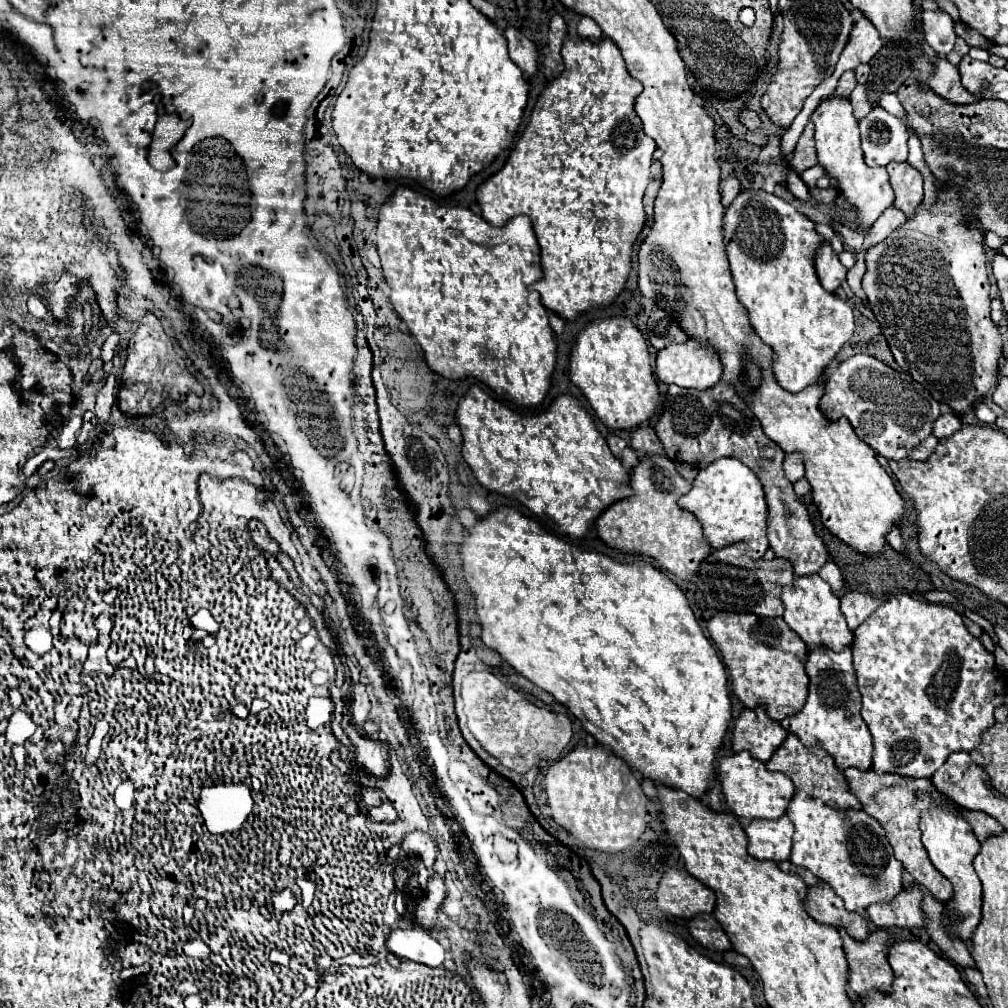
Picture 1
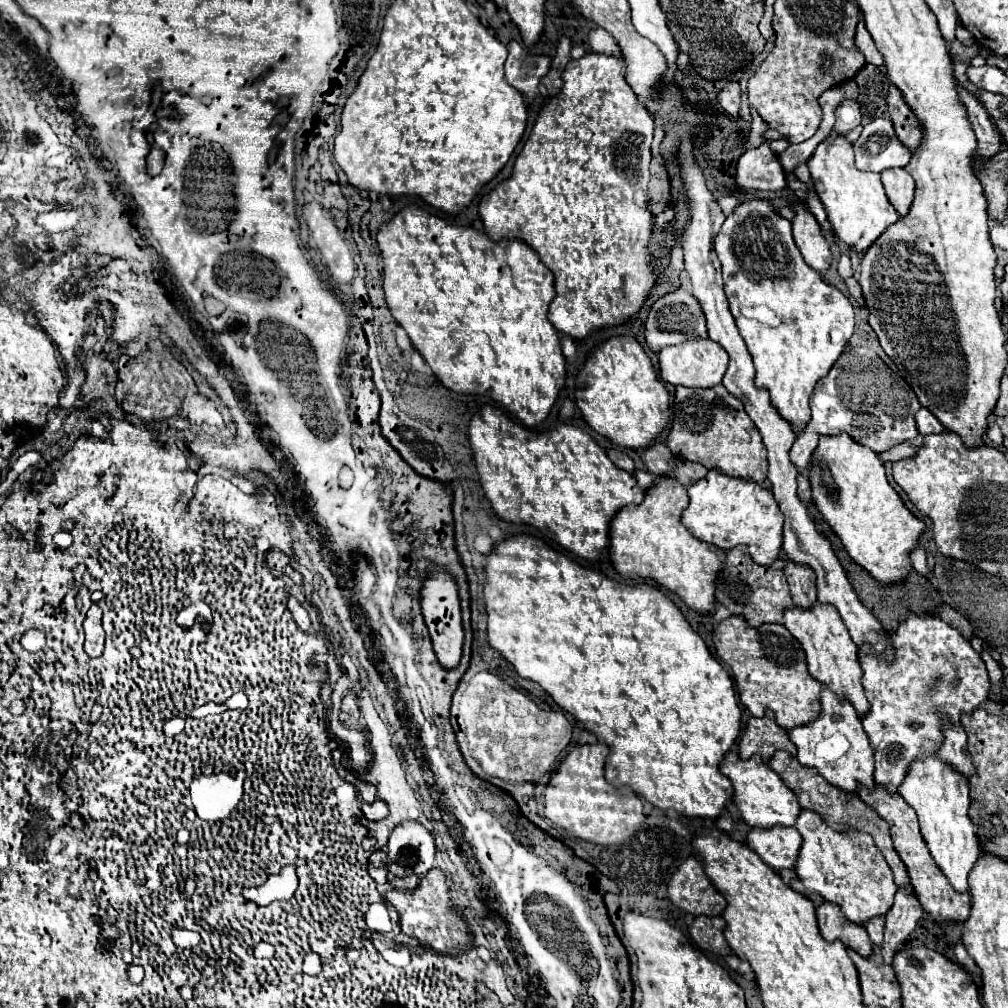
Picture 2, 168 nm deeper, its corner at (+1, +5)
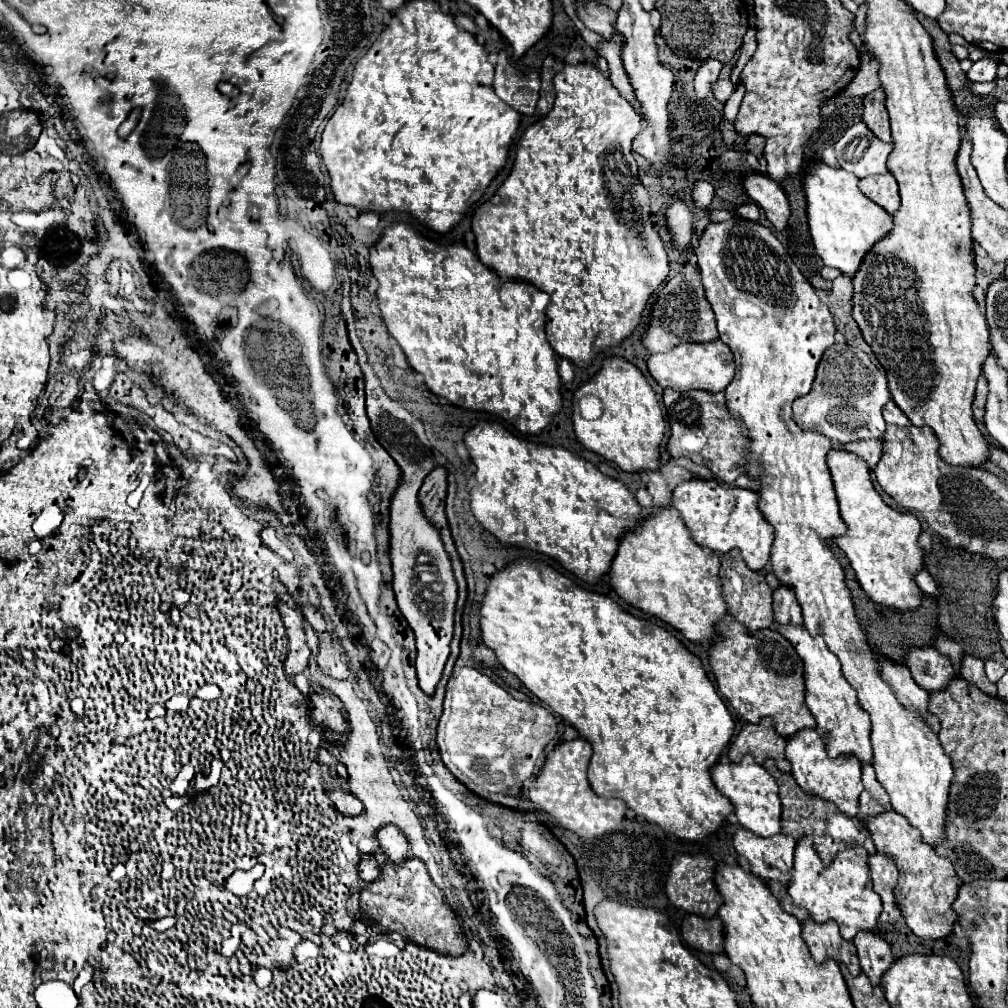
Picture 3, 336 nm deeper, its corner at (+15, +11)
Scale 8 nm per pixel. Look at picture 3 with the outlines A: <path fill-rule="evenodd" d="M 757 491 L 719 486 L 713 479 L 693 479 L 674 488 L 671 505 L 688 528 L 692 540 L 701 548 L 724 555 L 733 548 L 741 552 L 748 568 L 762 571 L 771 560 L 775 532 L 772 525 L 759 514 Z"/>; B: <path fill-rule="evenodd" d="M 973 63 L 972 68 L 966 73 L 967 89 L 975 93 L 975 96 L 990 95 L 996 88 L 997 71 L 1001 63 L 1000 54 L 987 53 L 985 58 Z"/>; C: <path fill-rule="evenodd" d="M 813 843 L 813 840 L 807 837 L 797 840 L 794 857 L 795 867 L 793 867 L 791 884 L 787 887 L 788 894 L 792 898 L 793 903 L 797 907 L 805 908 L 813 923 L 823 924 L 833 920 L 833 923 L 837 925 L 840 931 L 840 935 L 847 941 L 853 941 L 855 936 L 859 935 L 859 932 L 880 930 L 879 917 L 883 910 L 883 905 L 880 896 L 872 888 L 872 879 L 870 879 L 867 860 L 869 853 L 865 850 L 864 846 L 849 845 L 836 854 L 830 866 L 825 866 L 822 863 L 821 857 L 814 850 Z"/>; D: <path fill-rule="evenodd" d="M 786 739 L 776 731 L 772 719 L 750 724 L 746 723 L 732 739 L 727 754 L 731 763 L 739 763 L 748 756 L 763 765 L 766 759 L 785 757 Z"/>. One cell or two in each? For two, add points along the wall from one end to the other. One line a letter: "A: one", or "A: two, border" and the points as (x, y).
A: one
B: two, border (968, 81), (982, 81), (995, 81)
C: one
D: one

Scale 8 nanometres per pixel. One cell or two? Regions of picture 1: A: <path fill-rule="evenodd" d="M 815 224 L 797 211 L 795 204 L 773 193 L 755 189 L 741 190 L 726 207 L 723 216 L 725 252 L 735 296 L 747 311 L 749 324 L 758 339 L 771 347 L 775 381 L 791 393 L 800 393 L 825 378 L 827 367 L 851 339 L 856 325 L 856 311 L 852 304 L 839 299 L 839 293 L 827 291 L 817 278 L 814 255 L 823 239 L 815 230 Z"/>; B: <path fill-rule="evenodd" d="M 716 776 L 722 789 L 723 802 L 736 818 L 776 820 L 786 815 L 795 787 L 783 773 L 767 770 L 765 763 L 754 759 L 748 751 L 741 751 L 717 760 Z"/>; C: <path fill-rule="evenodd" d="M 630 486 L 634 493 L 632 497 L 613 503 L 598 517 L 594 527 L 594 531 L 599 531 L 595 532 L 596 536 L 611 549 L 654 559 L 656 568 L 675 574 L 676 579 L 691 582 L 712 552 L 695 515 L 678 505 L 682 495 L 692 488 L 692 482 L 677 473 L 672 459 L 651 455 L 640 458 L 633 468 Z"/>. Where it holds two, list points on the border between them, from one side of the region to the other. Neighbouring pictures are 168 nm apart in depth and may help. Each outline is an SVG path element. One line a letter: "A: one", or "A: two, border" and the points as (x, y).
A: one
B: one
C: one

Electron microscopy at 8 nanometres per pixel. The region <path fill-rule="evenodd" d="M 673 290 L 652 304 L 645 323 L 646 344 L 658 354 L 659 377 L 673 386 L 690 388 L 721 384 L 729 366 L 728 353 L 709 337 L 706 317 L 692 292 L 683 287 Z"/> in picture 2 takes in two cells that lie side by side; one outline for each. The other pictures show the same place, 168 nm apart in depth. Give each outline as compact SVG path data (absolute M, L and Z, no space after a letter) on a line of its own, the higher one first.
M674 288L652 304L645 323L645 341L652 352L660 352L664 347L683 344L690 340L709 337L706 317L690 290Z
M710 337L666 346L657 354L660 362L658 375L662 381L673 386L712 388L712 386L723 382L723 376L729 366L728 353L720 346L719 342L714 342Z

